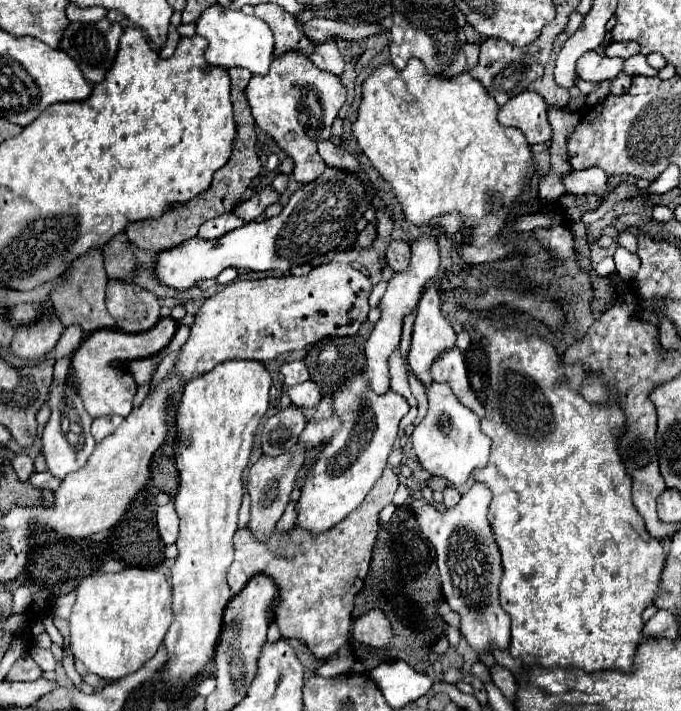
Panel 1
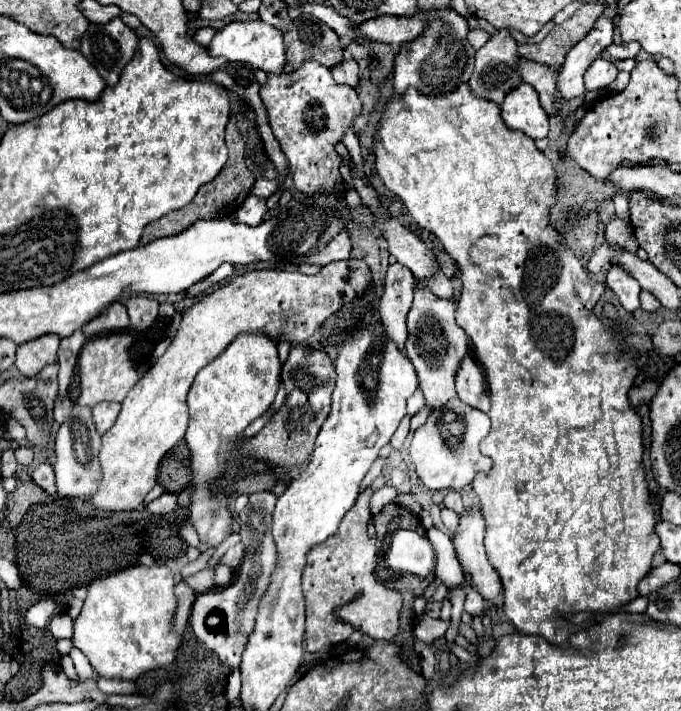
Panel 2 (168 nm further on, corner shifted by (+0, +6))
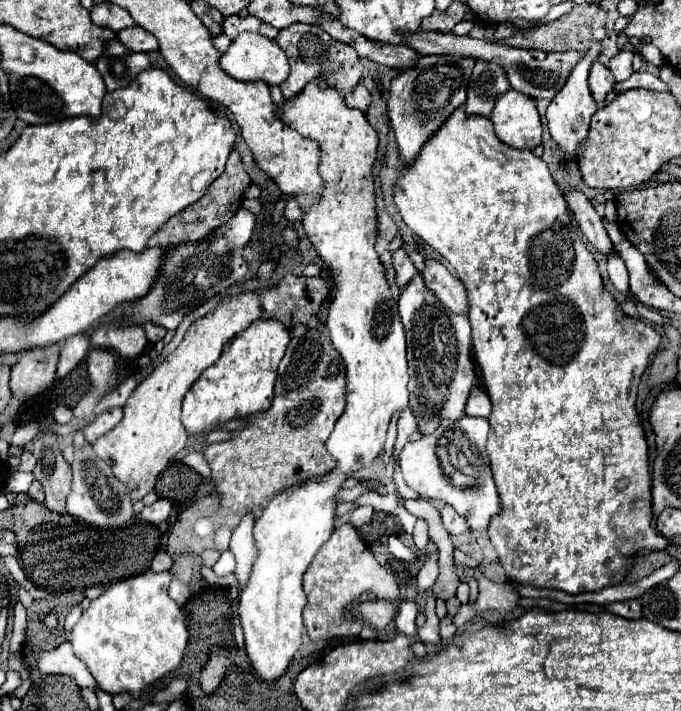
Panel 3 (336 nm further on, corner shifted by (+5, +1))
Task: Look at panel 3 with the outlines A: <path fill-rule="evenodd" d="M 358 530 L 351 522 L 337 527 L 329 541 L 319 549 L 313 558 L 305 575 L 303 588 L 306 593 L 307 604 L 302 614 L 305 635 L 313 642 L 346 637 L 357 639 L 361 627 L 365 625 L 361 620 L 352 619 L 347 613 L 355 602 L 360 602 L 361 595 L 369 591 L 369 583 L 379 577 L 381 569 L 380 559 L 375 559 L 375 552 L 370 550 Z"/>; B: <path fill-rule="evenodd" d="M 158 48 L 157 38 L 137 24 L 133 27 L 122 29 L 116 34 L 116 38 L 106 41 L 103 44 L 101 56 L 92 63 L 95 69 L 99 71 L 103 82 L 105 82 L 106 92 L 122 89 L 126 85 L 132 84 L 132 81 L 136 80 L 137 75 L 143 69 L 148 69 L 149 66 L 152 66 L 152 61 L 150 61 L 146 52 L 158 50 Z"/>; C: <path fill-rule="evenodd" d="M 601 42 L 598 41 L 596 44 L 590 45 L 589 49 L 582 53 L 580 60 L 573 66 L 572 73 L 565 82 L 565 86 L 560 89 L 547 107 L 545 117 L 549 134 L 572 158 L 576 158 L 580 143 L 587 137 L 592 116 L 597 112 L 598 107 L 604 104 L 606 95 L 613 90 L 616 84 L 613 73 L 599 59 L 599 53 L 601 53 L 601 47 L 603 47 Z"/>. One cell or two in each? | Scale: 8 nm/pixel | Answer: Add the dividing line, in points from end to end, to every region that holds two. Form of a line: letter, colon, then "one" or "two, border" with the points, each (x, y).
A: one
B: two, border (115, 38), (132, 50), (145, 52)
C: two, border (598, 59), (588, 70), (587, 86), (593, 100), (599, 106)

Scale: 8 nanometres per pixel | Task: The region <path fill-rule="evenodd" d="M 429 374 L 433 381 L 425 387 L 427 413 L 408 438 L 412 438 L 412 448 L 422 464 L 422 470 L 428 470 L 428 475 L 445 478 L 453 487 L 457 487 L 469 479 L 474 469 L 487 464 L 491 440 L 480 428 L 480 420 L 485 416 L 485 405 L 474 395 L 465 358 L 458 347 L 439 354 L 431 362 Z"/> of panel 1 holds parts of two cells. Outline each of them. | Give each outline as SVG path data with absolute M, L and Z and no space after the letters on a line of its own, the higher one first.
M458 347L444 350L433 362L429 371L435 382L446 382L451 386L452 393L462 405L472 410L480 418L485 416L485 405L477 400L468 380L465 358Z
M432 381L425 387L425 394L428 399L426 416L415 425L412 436L408 438L412 438L412 448L424 472L428 470L428 475L445 478L453 487L460 486L474 469L486 466L491 440L481 431L481 418L462 405L446 382Z

